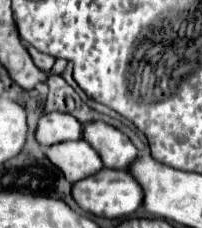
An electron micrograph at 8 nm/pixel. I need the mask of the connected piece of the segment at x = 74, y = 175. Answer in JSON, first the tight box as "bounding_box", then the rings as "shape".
{"bounding_box":[45,140,103,184],"shape":[[[65,140],[63,144],[53,144],[45,150],[45,156],[71,184],[93,176],[103,168],[99,154],[85,140]]]}

